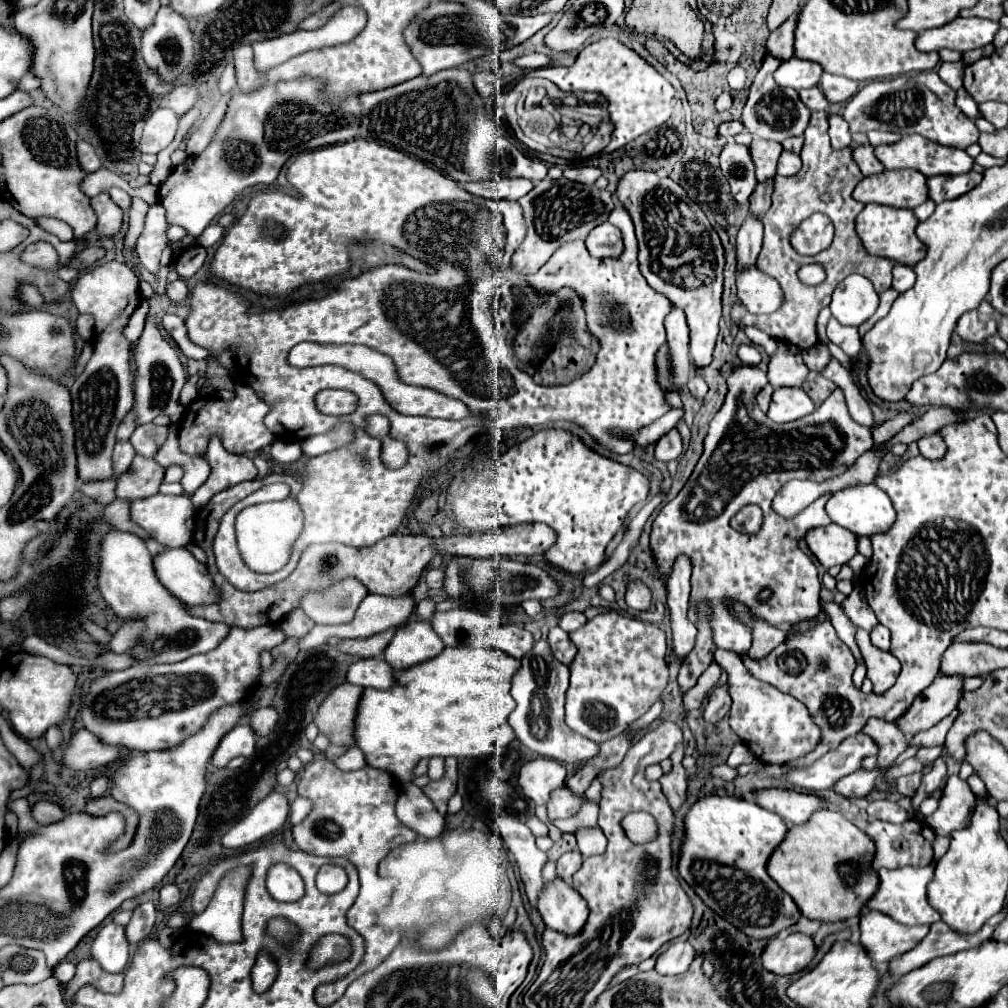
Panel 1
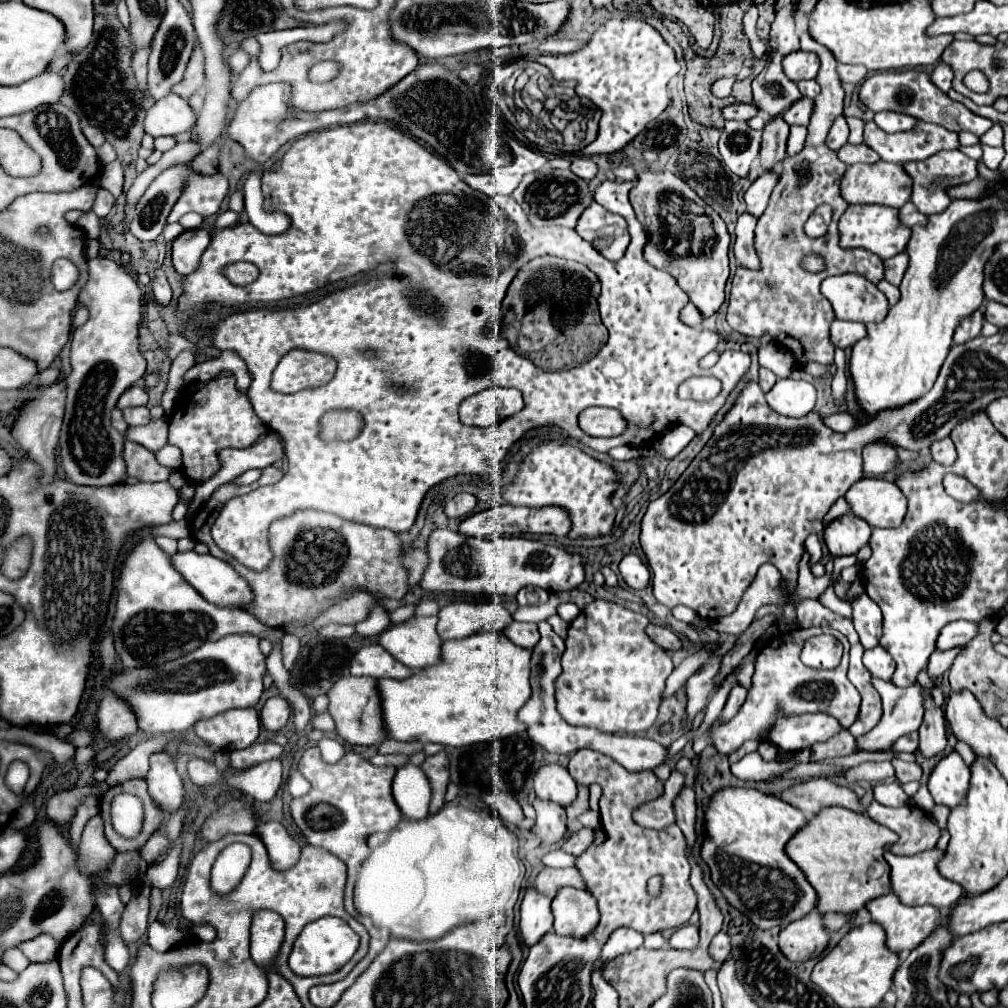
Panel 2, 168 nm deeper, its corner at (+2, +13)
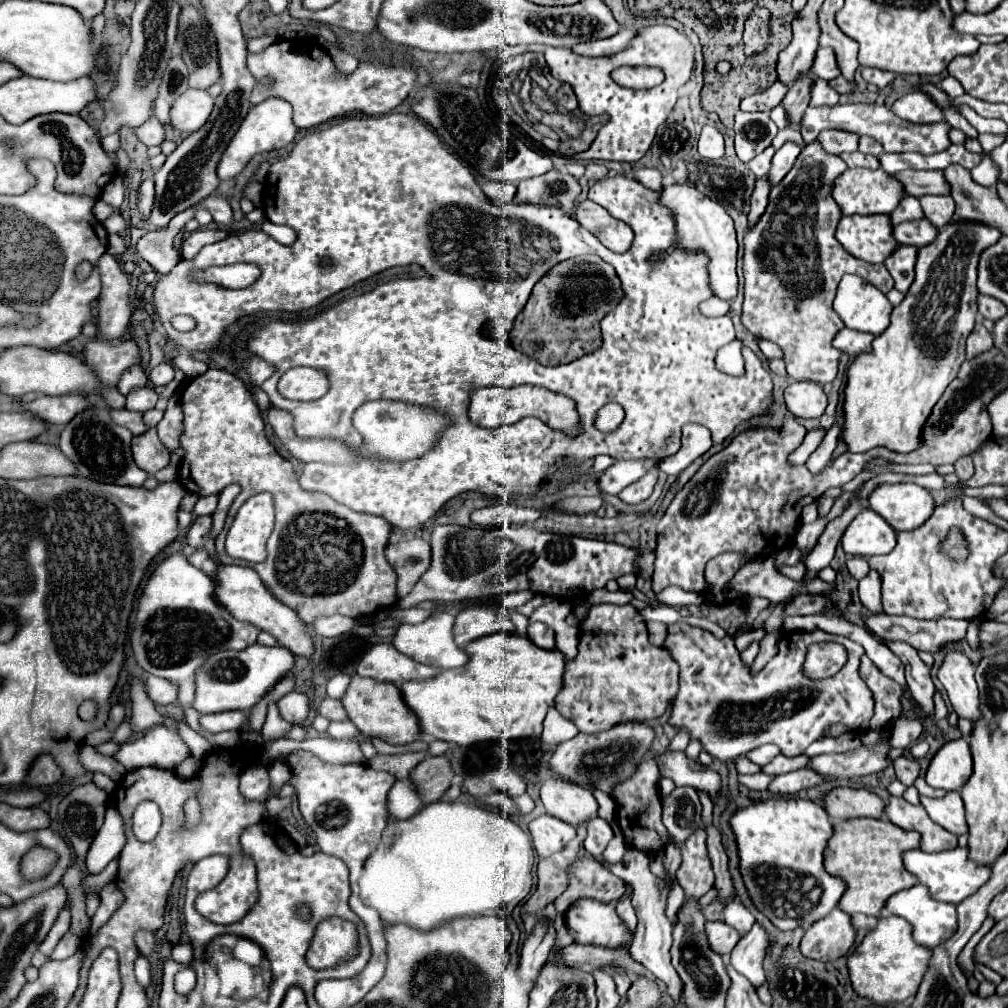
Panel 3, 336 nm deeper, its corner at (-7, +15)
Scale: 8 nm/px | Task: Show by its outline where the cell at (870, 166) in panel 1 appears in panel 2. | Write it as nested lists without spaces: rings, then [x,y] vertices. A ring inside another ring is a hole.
[[[851,142],[841,146],[841,150],[837,154],[847,166],[857,164],[857,162],[877,162],[877,160],[867,160],[867,158],[879,158],[879,154],[873,152],[869,146],[865,146],[865,144],[851,144]]]

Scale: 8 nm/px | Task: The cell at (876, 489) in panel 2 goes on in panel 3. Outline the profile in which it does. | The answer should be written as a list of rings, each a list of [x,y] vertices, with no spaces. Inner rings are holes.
[[[882,484],[870,496],[870,508],[896,532],[916,530],[936,508],[932,492],[918,484]]]

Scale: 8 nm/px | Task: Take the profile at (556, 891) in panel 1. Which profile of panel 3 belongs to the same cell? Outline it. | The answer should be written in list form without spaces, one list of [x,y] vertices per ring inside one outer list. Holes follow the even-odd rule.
[[[582,898],[570,908],[566,924],[578,944],[630,948],[634,940],[634,932],[618,916],[614,904],[602,904],[590,898]]]

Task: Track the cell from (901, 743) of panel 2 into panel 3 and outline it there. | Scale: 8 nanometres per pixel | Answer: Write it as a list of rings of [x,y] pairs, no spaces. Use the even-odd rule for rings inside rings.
[[[900,716],[890,726],[890,744],[892,748],[910,748],[912,744],[916,744],[920,732],[922,732],[920,720],[910,720],[910,718]]]

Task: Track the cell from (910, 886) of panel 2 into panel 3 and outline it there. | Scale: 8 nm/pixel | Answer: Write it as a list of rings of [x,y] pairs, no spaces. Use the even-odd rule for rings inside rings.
[[[918,848],[908,850],[904,852],[904,866],[908,868],[908,872],[918,876],[922,884],[928,886],[932,898],[942,902],[952,902],[952,904],[960,904],[964,898],[974,894],[990,878],[990,872],[992,872],[992,868],[982,868],[982,864],[974,864],[968,858],[968,848],[952,848],[944,852],[934,852],[934,854],[922,852]]]

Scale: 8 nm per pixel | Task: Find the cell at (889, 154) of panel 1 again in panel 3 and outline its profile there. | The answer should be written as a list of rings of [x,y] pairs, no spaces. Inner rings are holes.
[[[836,104],[836,106],[822,106],[822,108],[808,108],[804,114],[804,130],[802,138],[806,144],[814,142],[814,138],[826,130],[826,128],[836,128],[836,130],[846,130],[858,136],[870,136],[878,140],[886,152],[918,152],[918,154],[936,154],[942,152],[950,146],[948,130],[950,126],[946,122],[938,124],[910,124],[906,120],[900,120],[894,116],[894,112],[886,106],[878,104]]]

